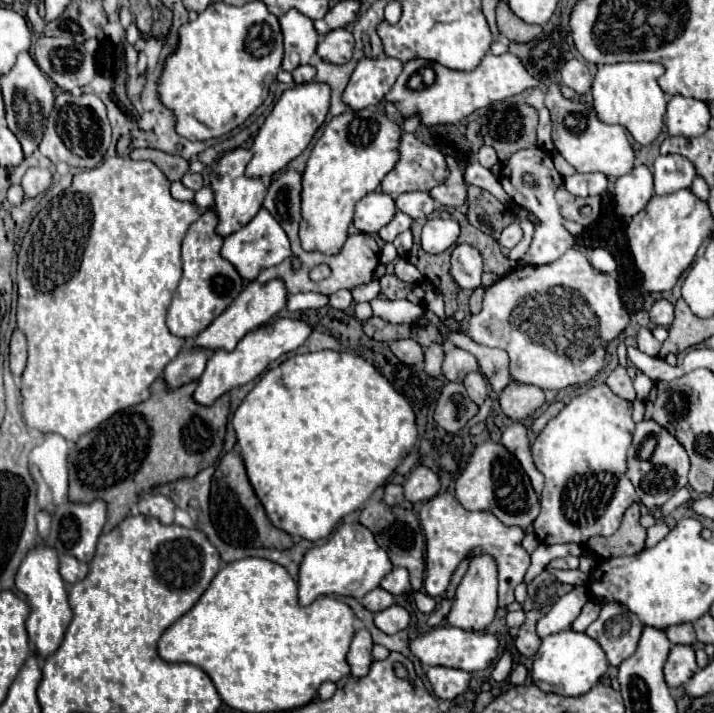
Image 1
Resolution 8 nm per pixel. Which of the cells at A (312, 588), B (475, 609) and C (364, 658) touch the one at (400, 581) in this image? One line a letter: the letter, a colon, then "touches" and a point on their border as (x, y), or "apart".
A: touches (385, 575)
B: apart
C: apart

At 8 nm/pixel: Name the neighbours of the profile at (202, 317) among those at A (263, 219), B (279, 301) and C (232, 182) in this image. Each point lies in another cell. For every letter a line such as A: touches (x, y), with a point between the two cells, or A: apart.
A: touches (230, 262)
B: touches (220, 314)
C: touches (217, 223)

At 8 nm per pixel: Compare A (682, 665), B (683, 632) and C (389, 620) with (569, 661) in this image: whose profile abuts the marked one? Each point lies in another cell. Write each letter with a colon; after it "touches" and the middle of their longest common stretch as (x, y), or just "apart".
A: apart
B: apart
C: apart

